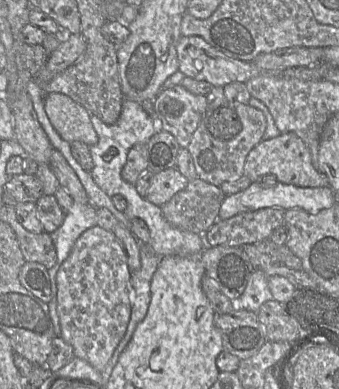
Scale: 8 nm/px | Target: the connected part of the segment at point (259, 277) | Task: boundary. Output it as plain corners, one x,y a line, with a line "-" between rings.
261,269
251,273
247,286
238,299
233,299
233,309
245,309
257,313
263,303
273,299
268,285
268,276

